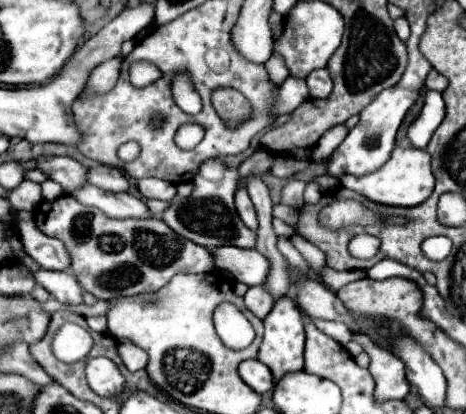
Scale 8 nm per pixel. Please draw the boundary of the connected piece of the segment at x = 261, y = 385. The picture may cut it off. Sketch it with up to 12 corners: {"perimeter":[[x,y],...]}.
{"perimeter":[[259,360],[239,364],[239,376],[255,392],[275,386],[271,370]]}

